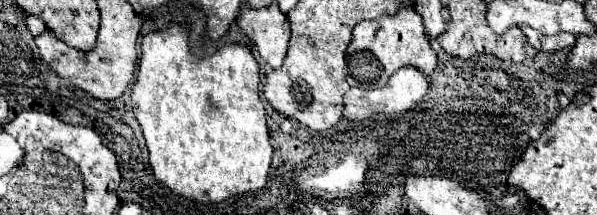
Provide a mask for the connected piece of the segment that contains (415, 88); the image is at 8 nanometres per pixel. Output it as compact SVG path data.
M404 66L402 70L396 70L388 84L380 90L364 90L362 86L350 88L344 94L344 116L350 120L362 120L368 118L370 112L386 112L386 114L398 114L404 110L412 110L418 102L428 92L428 84L430 84L430 76L422 74L418 68L414 66Z

